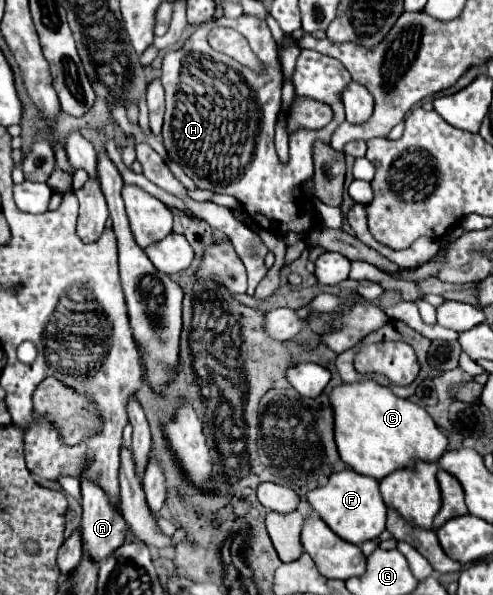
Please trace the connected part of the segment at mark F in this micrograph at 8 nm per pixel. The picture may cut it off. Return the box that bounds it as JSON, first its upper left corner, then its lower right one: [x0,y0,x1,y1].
[308,470,386,544]

